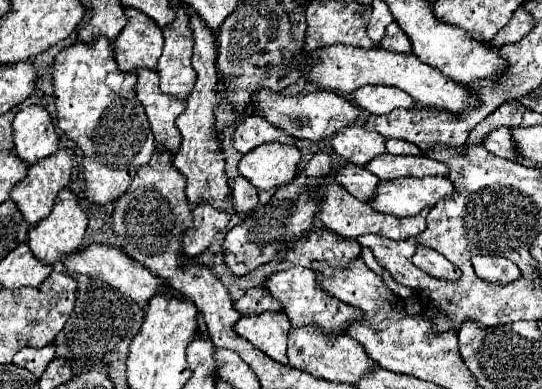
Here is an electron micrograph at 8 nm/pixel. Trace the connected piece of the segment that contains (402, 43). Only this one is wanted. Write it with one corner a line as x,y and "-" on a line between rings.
392,22
386,28
386,34
384,34
382,42
380,42
380,48
390,50
390,52
406,52
408,54
412,50
412,44
410,44
408,36
400,30
400,26
396,22

